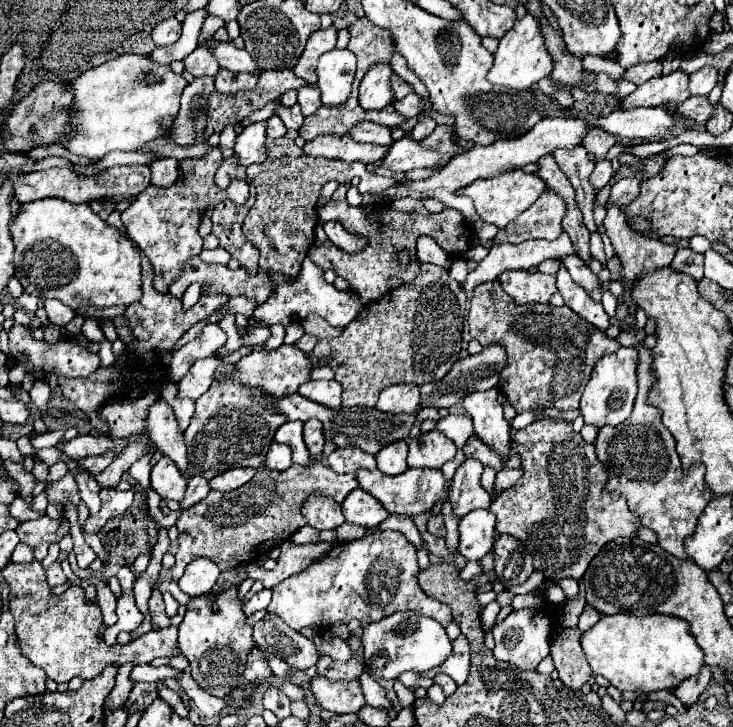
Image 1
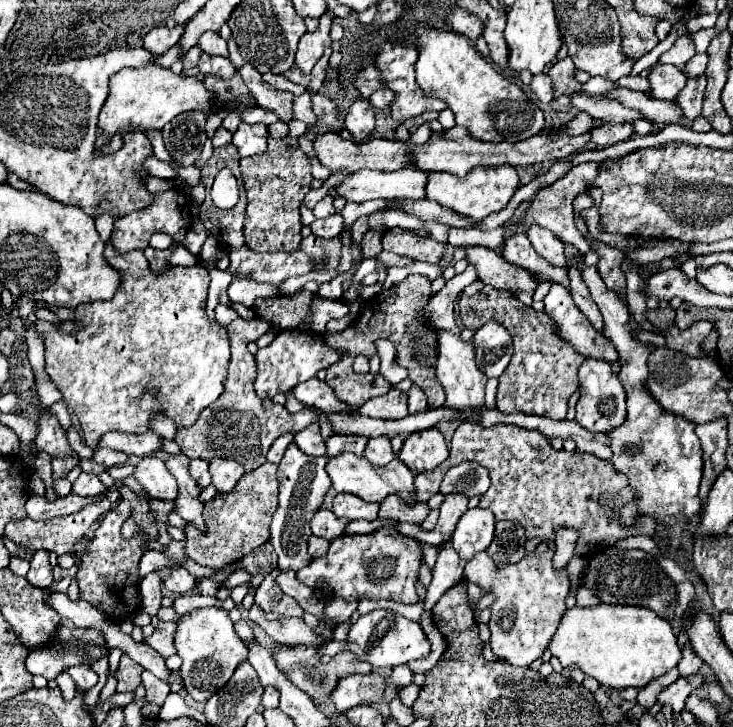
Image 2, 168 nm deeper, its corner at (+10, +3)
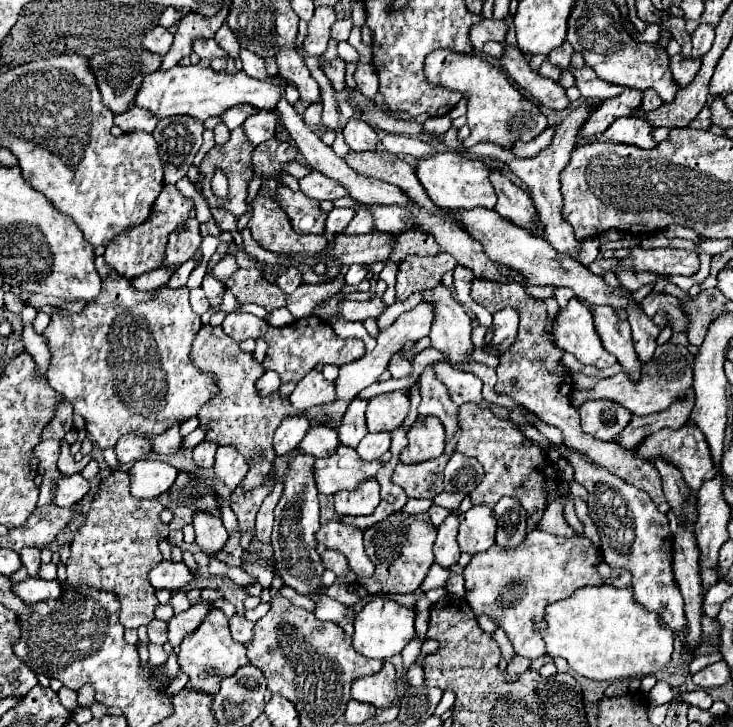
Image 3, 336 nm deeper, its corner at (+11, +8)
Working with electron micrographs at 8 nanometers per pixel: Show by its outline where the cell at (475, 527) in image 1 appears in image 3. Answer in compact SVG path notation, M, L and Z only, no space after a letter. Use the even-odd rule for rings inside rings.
M478 505L468 509L466 513L460 513L458 543L464 553L476 555L488 551L494 545L494 533L496 519L492 515L492 509L488 509L486 505Z

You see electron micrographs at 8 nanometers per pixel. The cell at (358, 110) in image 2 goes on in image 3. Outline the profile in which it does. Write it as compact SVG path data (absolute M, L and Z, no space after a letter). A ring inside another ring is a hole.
M352 119L344 127L344 141L350 147L350 151L356 151L356 153L374 151L376 145L378 145L378 135L362 119Z

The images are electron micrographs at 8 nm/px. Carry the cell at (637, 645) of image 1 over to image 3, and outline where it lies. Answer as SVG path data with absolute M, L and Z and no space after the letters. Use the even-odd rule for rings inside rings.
M580 587L568 599L548 605L544 621L546 653L566 659L572 671L592 681L634 679L656 673L668 665L674 651L672 631L664 629L656 615L634 603L630 587Z

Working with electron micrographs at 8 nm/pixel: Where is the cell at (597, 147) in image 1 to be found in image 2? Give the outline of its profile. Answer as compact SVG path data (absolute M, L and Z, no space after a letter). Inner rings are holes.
M607 122L601 128L591 132L591 142L605 148L605 146L627 140L631 134L633 134L633 126L629 126L629 124L609 124Z

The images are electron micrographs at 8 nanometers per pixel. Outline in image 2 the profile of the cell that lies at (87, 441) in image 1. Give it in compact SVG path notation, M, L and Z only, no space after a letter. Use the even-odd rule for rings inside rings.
M107 432L97 448L113 448L125 454L135 454L135 456L151 456L159 450L161 446L161 436L153 432L145 434L125 434L125 432Z

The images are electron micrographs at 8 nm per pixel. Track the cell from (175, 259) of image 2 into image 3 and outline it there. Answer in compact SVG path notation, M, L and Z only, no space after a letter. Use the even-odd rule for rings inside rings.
M164 185L162 193L158 195L154 207L152 207L152 215L148 221L144 221L142 225L132 227L130 231L124 231L122 235L116 235L116 239L110 241L110 245L106 247L104 259L106 263L122 277L126 279L134 279L138 275L142 275L144 271L156 269L162 263L164 257L164 245L168 241L168 235L182 223L188 219L190 211L194 209L194 201L184 197L174 185Z

